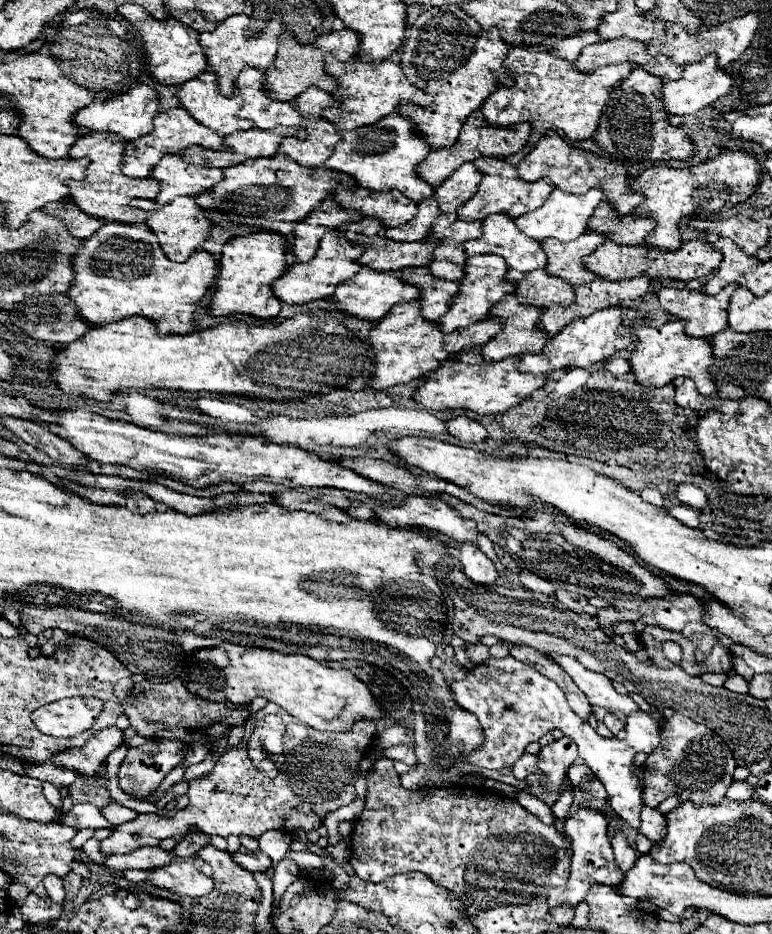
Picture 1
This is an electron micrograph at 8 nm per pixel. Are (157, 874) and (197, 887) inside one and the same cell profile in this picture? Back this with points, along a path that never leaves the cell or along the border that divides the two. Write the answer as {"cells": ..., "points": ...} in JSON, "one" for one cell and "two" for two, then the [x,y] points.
{"cells":"one","points":[[176,882]]}

